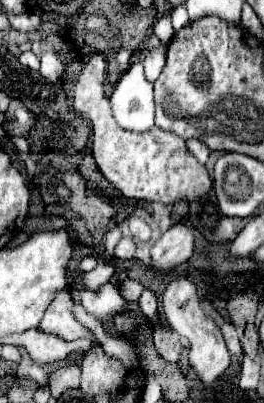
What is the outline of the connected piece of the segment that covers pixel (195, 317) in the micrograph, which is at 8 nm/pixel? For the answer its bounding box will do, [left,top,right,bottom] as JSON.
[161,278,231,384]

